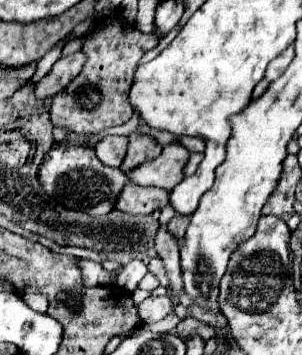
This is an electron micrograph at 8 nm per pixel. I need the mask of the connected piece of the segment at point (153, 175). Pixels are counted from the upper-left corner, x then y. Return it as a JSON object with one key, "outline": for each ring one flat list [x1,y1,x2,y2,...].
{"outline":[[180,144,164,146,162,154,140,166,140,170,132,170,132,174,126,174,128,180,132,180,138,186,156,186,164,190,172,190,182,178,184,178,184,166,188,162,190,153]]}

